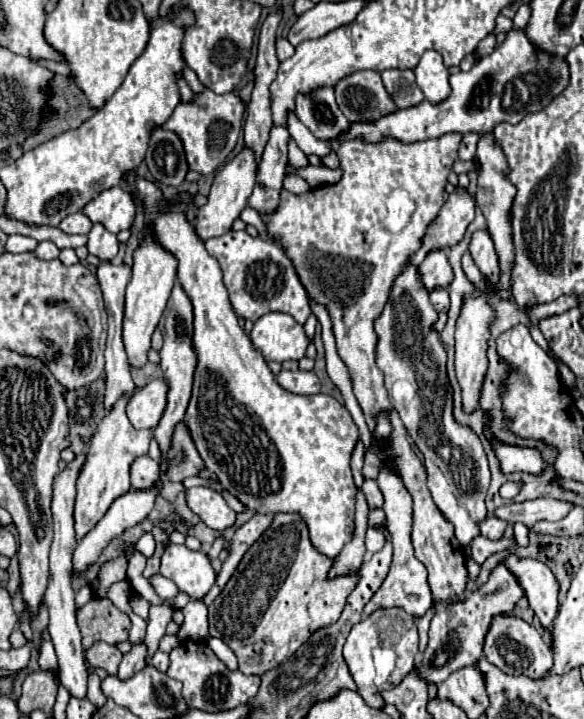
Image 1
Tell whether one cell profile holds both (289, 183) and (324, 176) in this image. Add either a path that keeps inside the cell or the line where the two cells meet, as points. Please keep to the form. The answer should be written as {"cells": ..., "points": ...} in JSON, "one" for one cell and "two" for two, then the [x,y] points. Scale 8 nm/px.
{"cells":"two","points":[[286,176],[296,175],[302,177],[303,179],[305,179],[305,181],[307,181],[307,183],[309,183],[309,185],[312,188]]}

